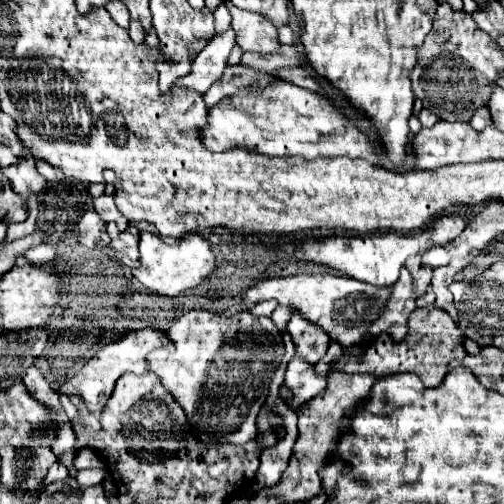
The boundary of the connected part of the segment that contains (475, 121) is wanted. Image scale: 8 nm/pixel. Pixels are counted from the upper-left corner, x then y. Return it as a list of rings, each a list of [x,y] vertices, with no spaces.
[[[486,106],[478,108],[478,110],[474,112],[472,120],[470,120],[470,126],[472,126],[474,130],[484,130],[484,128],[490,126],[490,124],[492,124],[492,120],[490,120],[490,112],[488,112]]]

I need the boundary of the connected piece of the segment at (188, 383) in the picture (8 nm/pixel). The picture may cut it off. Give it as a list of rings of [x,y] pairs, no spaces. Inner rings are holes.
[[[190,310],[182,318],[174,320],[166,332],[168,340],[174,348],[154,350],[146,356],[150,372],[154,372],[162,386],[172,394],[172,398],[184,408],[190,434],[194,434],[200,442],[230,442],[230,444],[246,444],[256,438],[256,416],[266,402],[268,388],[276,368],[280,366],[280,358],[284,356],[284,344],[280,342],[280,334],[274,322],[266,316],[252,318],[246,312],[236,314],[234,318],[224,318],[216,312],[208,310]],[[254,338],[262,338],[258,344],[252,344]]]

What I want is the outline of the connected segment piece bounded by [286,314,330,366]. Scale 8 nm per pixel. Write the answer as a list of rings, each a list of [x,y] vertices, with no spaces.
[[[294,314],[286,326],[286,332],[292,336],[296,356],[300,356],[304,362],[310,362],[312,366],[326,354],[330,338],[324,334],[322,328],[314,326],[312,322],[306,322],[300,314]]]

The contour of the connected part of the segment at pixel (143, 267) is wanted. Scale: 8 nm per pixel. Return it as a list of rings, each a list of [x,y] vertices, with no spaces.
[[[142,232],[140,234],[140,266],[132,270],[132,276],[152,294],[180,296],[186,290],[196,288],[212,270],[214,254],[210,244],[200,234],[184,234],[178,244],[166,244],[160,236]]]

